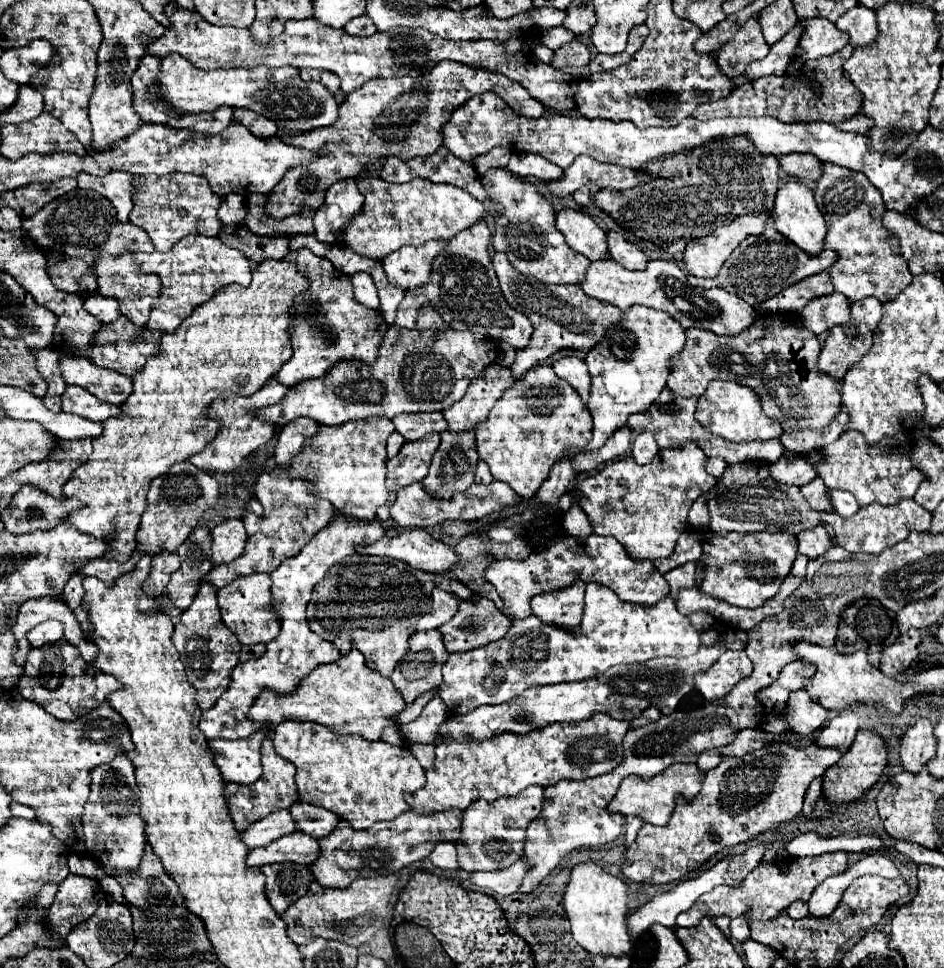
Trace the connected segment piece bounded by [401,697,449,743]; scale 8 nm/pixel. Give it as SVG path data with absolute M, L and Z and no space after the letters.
M433 697L431 703L423 707L419 719L403 725L401 733L409 743L415 743L415 739L417 743L433 743L437 737L437 727L445 723L445 719L449 719L447 707L443 707L443 701L439 697Z

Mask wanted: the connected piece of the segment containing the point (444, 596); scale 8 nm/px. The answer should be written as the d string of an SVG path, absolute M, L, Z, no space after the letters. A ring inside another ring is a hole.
M435 589L431 613L419 617L419 621L415 623L415 631L429 631L429 629L441 627L443 623L447 623L455 615L457 607L459 607L459 601L453 593L447 593L443 589Z

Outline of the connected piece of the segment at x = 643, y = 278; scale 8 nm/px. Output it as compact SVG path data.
M613 259L593 261L591 267L585 271L581 287L589 297L607 301L619 307L621 311L625 311L631 305L661 309L675 315L675 319L679 319L679 323L683 323L685 329L703 327L713 331L715 335L737 335L739 331L755 323L755 319L759 319L757 311L737 295L731 295L717 287L715 289L691 287L687 283L687 275L673 261L649 261L645 271L627 271Z

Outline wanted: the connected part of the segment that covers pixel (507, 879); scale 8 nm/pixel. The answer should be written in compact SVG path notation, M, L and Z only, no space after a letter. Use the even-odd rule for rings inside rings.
M523 857L519 859L519 863L513 863L509 869L491 871L491 873L471 873L469 881L471 885L485 889L493 895L511 895L517 893L525 873L527 873L527 861Z

